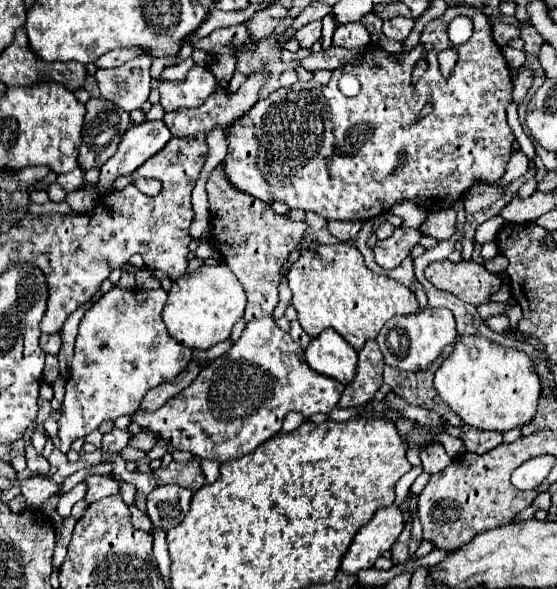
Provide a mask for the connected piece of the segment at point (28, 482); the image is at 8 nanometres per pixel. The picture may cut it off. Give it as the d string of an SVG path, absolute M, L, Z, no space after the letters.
M30 476L30 478L22 480L20 488L22 488L22 496L26 498L26 506L38 508L44 500L54 496L60 486L54 480L50 480L48 476Z

